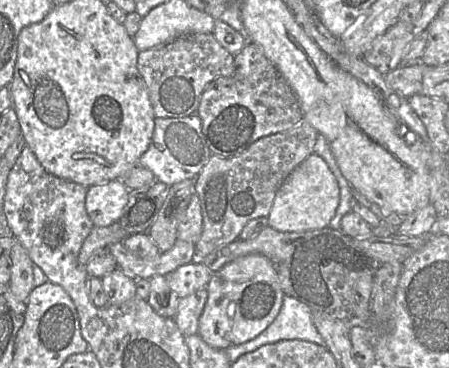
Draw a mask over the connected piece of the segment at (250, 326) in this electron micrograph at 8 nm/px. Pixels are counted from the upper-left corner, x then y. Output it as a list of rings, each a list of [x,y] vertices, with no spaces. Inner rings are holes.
[[[249,254],[227,263],[212,274],[206,288],[207,300],[197,333],[209,346],[220,350],[250,341],[264,331],[277,317],[285,295],[272,262],[260,254]]]

